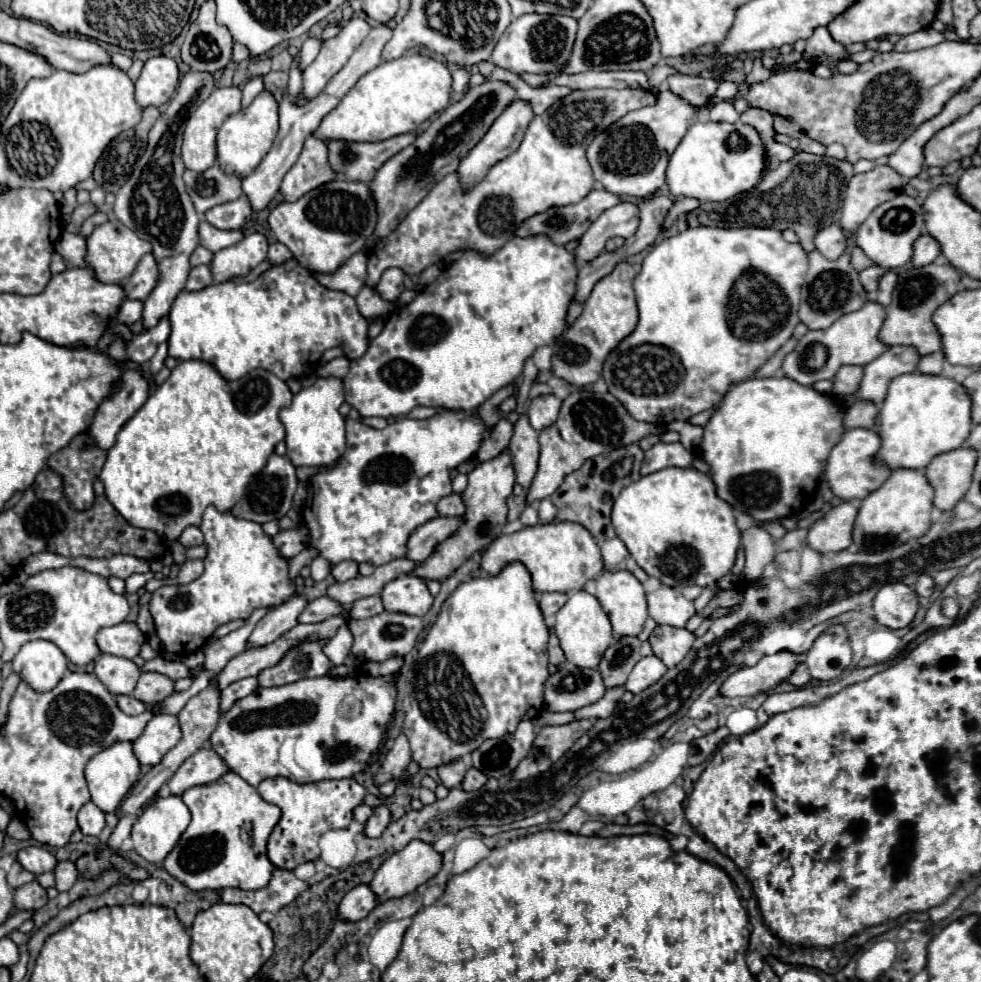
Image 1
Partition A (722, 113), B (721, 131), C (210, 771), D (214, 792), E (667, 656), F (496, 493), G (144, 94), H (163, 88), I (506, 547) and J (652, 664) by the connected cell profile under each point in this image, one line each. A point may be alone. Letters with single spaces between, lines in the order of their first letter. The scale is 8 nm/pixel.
A
B
C
D
E
F
G H
I
J

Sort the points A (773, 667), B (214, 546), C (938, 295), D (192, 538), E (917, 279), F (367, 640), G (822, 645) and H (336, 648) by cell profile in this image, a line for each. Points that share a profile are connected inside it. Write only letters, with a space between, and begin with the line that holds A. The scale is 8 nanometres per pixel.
A
B
C E
D
F
G
H

